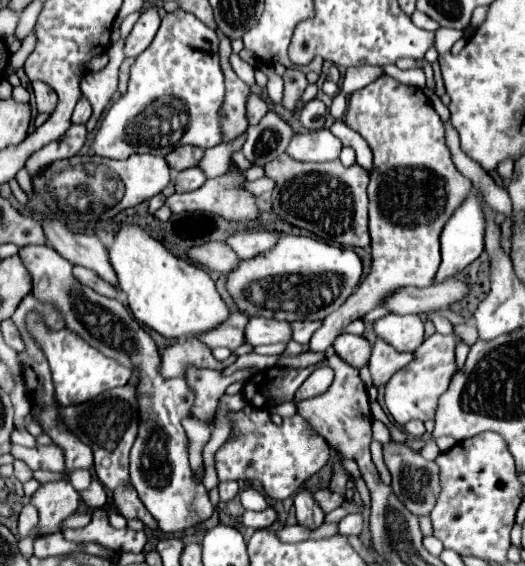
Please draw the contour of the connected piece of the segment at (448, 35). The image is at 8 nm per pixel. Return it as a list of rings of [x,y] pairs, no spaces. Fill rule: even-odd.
[[[440,28],[438,30],[438,52],[444,54],[448,52],[456,40],[464,38],[464,32],[456,32],[456,30],[450,30],[450,28]]]

